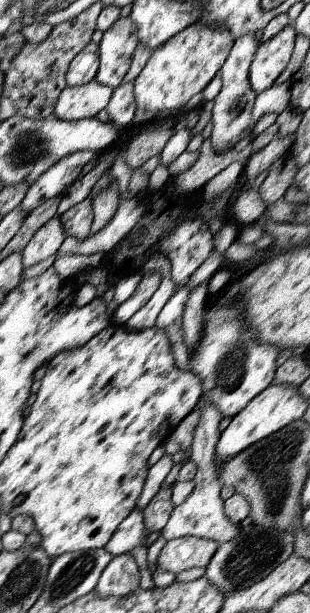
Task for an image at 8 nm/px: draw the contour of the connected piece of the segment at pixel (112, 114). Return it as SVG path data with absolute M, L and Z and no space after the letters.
M132 80L122 82L115 88L108 105L105 107L110 121L117 123L120 127L130 126L134 119L137 110L133 92L134 86Z

